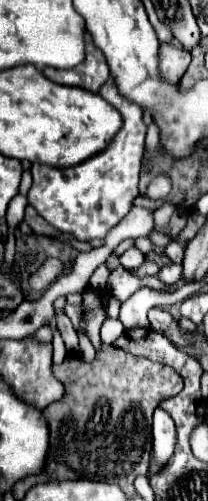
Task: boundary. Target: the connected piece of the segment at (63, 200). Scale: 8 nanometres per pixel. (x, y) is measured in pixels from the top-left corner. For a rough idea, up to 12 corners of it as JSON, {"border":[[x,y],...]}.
{"border":[[108,79],[124,127],[96,157],[32,165],[28,203],[60,233],[104,239],[138,197],[142,109]]}

